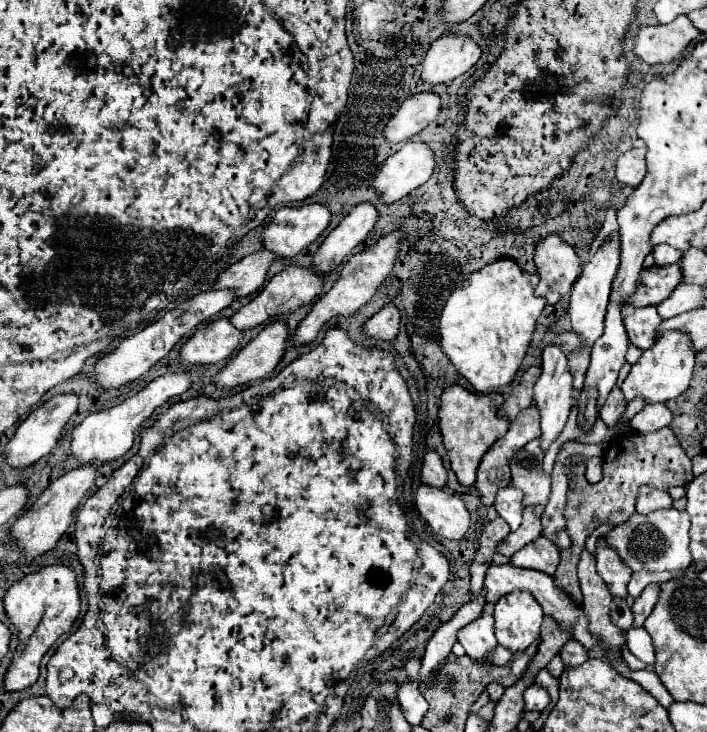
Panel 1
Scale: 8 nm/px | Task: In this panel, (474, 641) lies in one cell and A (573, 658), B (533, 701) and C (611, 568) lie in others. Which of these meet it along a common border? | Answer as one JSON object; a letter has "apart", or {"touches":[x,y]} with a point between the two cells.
{"A":"apart","B":"apart","C":"apart"}

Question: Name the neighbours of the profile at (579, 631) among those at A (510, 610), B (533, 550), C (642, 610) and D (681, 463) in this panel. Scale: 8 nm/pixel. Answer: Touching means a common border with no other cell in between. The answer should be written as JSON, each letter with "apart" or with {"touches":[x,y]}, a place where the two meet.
{"A":{"touches":[524,591]},"B":{"touches":[530,568]},"C":"apart","D":{"touches":[564,592]}}

